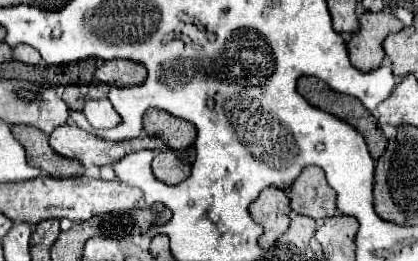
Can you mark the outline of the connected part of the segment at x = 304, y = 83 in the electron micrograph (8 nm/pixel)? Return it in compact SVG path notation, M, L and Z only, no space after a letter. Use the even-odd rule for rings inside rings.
M299 77L297 91L315 107L347 121L353 125L367 141L371 157L379 159L387 147L387 139L383 131L379 129L377 119L363 107L363 103L351 95L343 95L333 91L329 85L325 85L317 77Z

